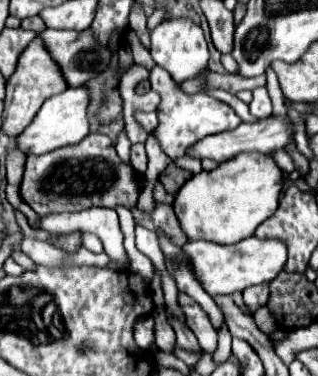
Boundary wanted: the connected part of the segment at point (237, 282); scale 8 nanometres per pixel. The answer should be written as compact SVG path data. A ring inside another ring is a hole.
M248 237L234 245L218 245L208 241L190 241L184 247L184 253L190 257L196 279L202 283L204 291L210 295L230 295L234 291L244 291L246 287L268 283L284 271L288 259L288 247L280 239L258 239Z

